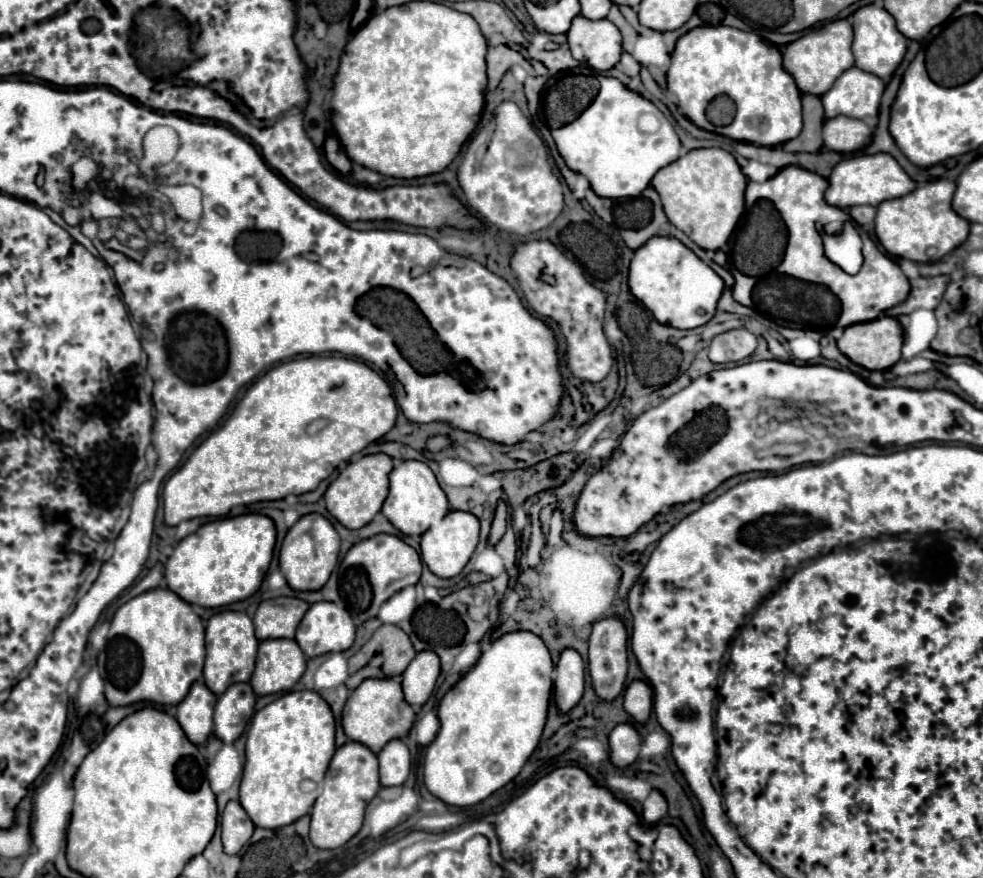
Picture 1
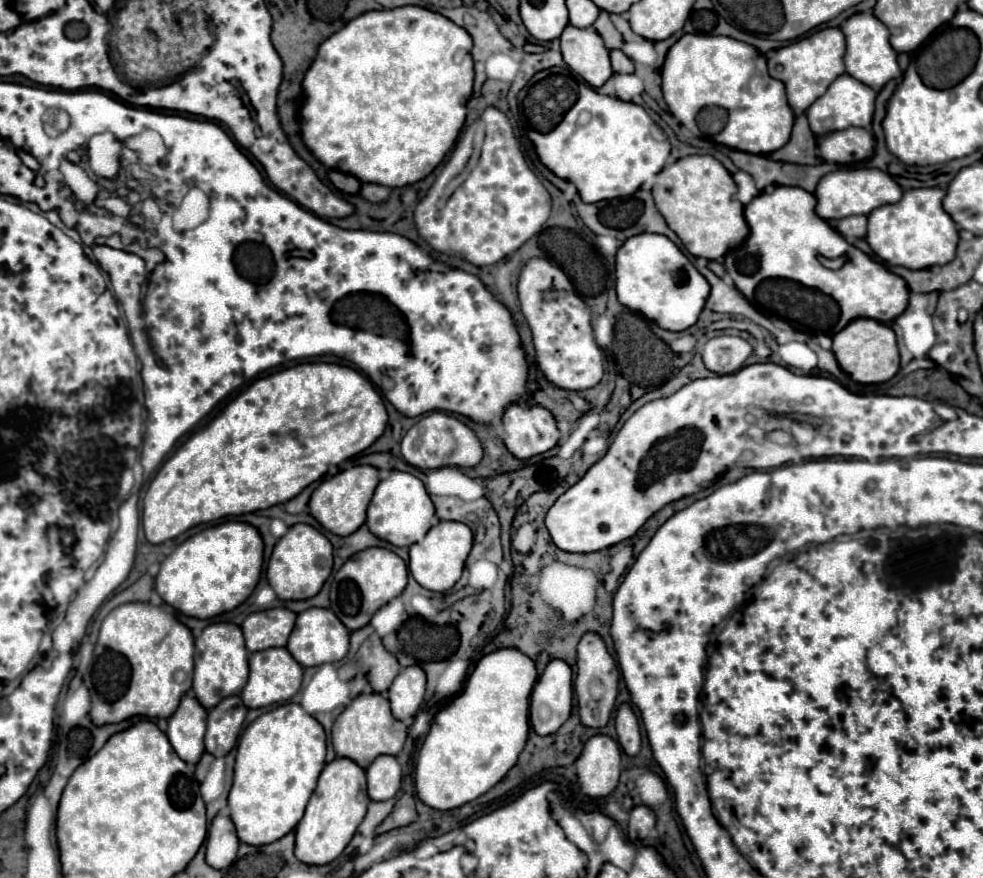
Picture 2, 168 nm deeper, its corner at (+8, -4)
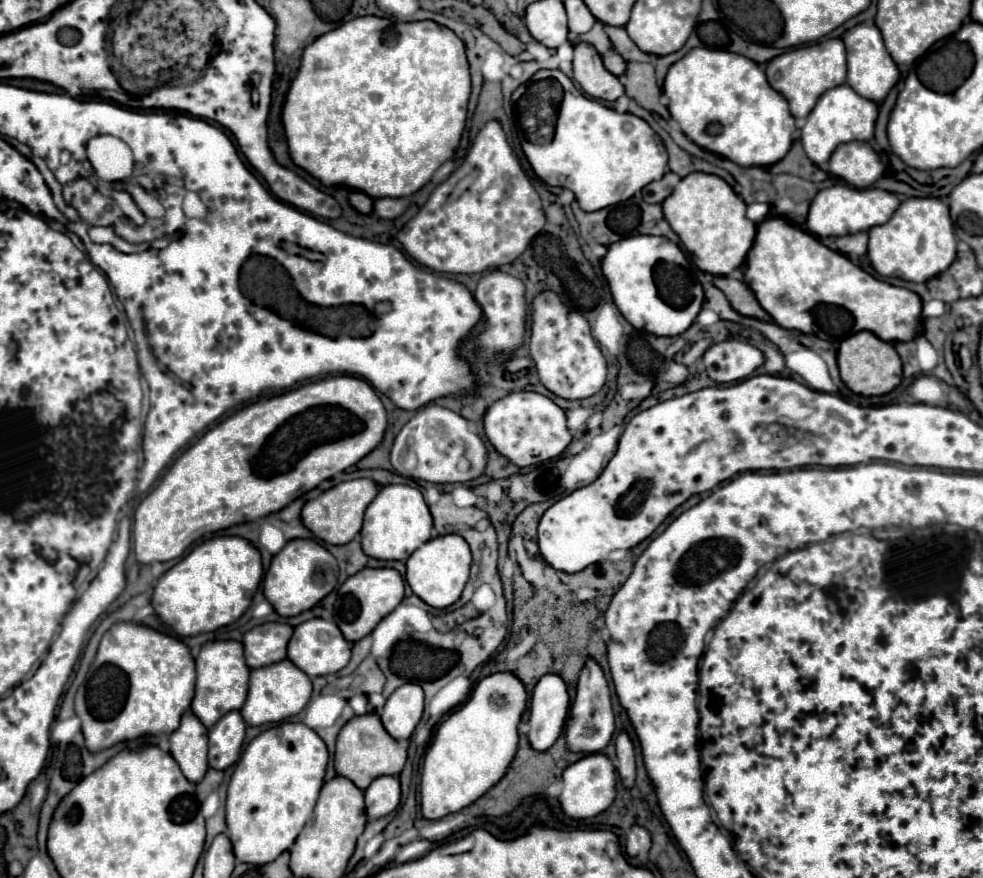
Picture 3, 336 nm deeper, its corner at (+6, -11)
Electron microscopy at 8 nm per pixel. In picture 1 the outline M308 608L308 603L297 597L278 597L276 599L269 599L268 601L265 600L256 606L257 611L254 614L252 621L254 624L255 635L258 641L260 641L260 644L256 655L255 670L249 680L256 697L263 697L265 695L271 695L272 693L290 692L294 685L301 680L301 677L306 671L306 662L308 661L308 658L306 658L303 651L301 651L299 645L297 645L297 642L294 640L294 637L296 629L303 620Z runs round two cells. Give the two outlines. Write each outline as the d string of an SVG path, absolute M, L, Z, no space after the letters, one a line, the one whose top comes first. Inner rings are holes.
M278 597L261 602L252 618L258 641L294 639L308 608L308 603L297 597Z
M294 639L260 642L255 670L249 680L255 696L292 691L305 673L307 661Z

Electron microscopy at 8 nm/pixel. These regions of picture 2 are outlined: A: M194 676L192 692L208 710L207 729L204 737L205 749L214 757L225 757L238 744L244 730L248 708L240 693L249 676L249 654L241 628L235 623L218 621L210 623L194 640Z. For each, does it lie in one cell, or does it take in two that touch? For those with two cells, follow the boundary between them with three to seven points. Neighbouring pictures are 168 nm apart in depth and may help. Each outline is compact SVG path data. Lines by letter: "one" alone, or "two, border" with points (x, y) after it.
A: two, border (239, 695), (234, 693), (224, 696), (208, 710)

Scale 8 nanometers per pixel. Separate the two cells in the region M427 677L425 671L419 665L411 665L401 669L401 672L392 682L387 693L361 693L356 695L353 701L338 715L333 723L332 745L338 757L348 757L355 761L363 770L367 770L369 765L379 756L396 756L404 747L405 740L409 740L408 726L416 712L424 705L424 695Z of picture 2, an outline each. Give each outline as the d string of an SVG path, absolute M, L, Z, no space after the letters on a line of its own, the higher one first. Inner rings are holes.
M419 665L401 669L387 692L391 712L403 722L409 722L424 705L427 677Z
M368 692L356 695L334 722L331 735L335 753L338 757L348 757L349 760L355 761L363 770L367 770L376 757L398 755L404 747L405 740L409 740L409 723L400 721L393 715L387 693Z

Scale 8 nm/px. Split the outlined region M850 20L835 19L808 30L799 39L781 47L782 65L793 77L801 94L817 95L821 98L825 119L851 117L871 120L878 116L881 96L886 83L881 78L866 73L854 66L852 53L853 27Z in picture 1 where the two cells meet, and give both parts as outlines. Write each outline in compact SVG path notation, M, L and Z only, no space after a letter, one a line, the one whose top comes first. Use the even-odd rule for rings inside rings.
M848 18L835 19L808 30L799 39L781 47L783 69L793 77L801 94L817 95L820 98L845 70L854 66L854 31L851 26Z
M859 67L845 70L831 89L820 97L825 119L833 120L840 116L858 120L875 119L885 86L881 78Z

